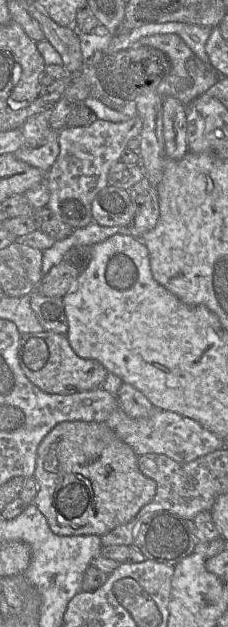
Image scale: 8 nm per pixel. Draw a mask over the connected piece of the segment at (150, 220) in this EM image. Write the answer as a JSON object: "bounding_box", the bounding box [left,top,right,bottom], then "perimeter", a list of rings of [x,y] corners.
{"bounding_box":[128,176,160,239],"perimeter":[[[146,176],[128,190],[134,205],[134,215],[130,222],[129,234],[141,239],[157,225],[160,208],[157,190],[152,187]]]}

